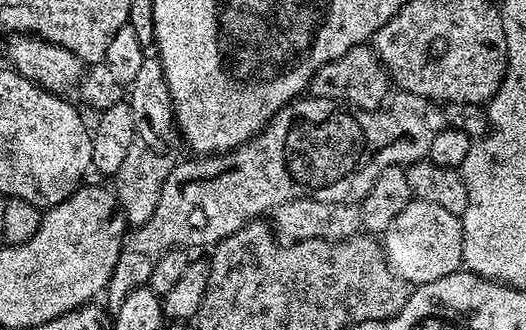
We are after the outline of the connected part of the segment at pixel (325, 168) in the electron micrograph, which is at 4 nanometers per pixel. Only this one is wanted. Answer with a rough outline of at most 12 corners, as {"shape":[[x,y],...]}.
{"shape":[[309,95],[232,151],[184,158],[129,231],[109,309],[171,248],[296,199],[359,205],[425,159],[437,101]]}

